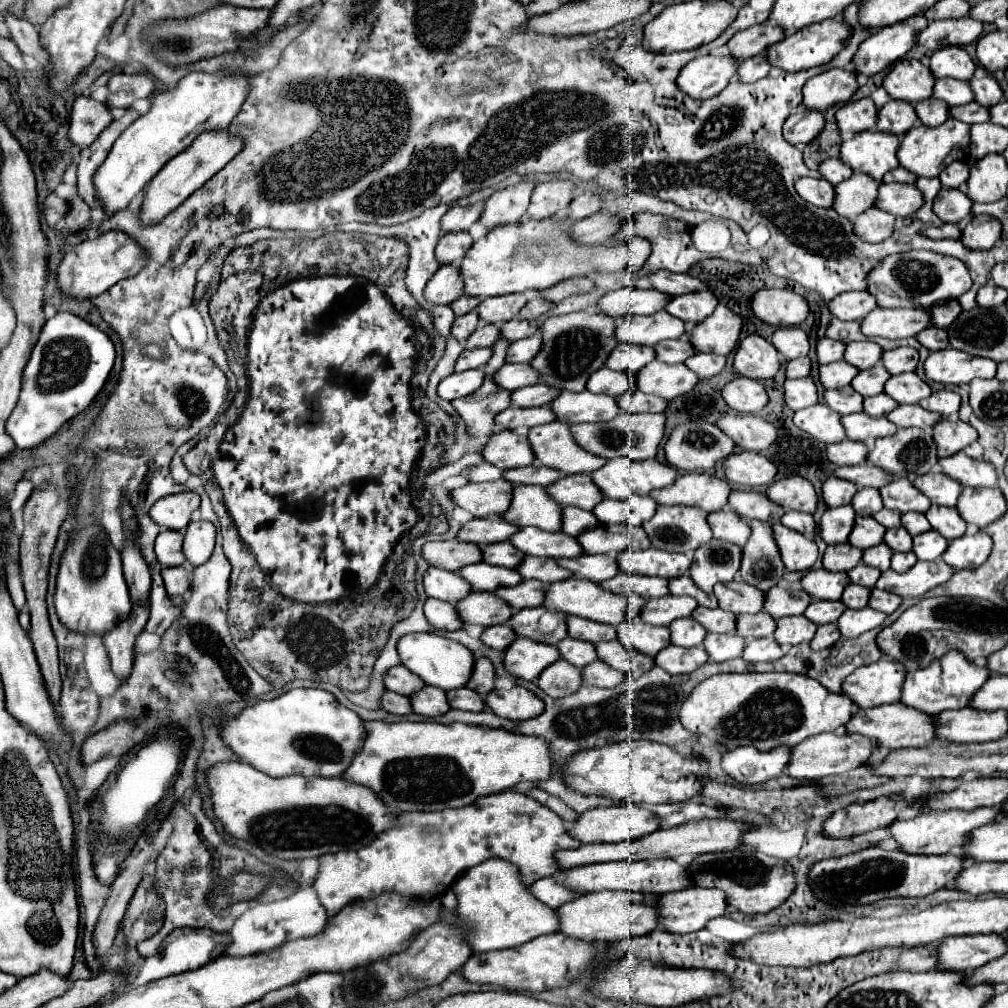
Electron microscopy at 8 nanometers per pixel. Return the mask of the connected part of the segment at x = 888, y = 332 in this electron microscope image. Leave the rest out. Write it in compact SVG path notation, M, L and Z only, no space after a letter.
M873 309L863 321L861 331L865 337L903 339L915 337L931 325L929 309Z

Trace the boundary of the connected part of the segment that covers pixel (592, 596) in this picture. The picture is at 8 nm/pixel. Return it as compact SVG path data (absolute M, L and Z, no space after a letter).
M575 577L551 583L547 589L545 607L563 611L567 615L579 615L591 621L609 623L615 627L621 625L629 617L629 597L619 597L619 593L607 593L607 589L603 589L599 583L587 581L587 579L575 579Z

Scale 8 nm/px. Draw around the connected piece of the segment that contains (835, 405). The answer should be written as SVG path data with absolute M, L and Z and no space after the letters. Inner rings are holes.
M849 385L843 389L825 391L825 403L841 415L849 415L849 413L861 411L855 407L863 407L863 397L859 397L859 393L855 393L855 389L851 389L851 385Z

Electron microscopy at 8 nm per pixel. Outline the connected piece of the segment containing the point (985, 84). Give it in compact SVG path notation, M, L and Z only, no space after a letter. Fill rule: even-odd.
M993 77L971 79L971 89L975 93L975 101L979 101L983 107L993 107L1003 99L1003 89Z

